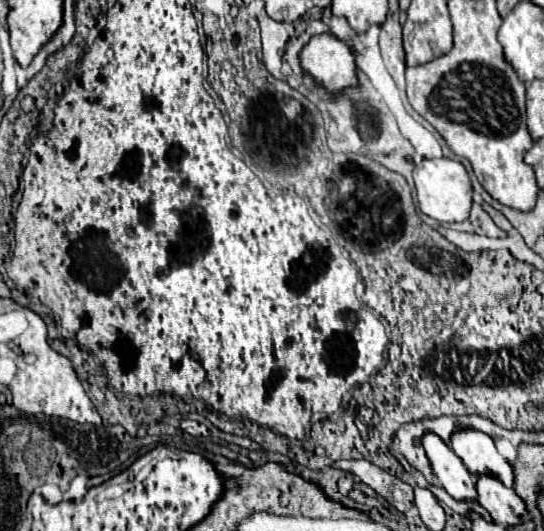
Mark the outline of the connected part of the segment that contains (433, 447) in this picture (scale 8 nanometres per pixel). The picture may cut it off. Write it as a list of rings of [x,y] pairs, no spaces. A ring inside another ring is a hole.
[[[424,434],[422,444],[432,464],[434,476],[438,478],[438,484],[454,500],[476,500],[478,494],[474,490],[474,476],[466,470],[452,448],[448,448],[436,434]]]

